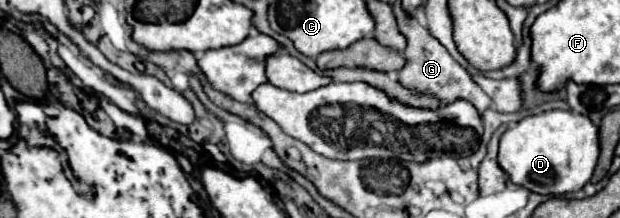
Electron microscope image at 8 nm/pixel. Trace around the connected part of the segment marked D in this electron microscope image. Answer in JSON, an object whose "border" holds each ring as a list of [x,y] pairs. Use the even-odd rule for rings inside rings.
{"border":[[[550,109],[524,117],[500,139],[498,163],[506,175],[540,195],[564,195],[580,191],[592,177],[600,157],[600,129],[588,115]]]}

